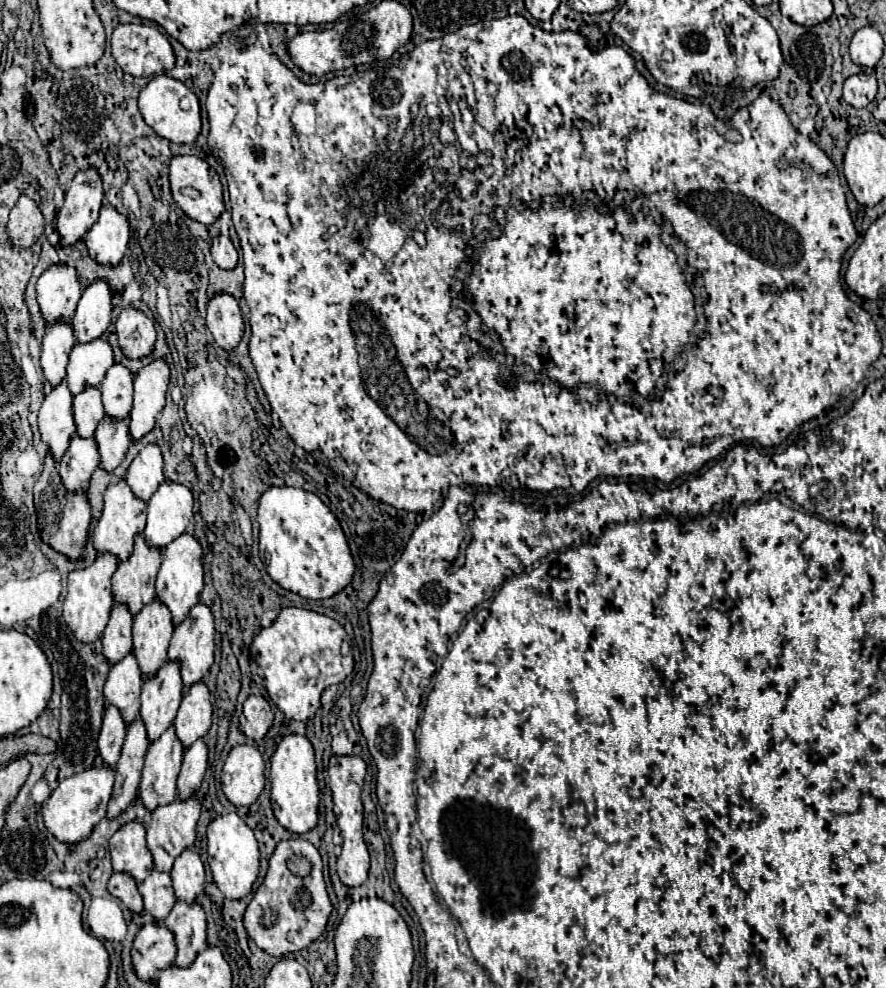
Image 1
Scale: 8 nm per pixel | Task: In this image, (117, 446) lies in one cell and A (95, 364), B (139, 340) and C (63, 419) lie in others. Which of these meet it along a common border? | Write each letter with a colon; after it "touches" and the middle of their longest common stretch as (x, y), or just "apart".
A: apart
B: apart
C: apart

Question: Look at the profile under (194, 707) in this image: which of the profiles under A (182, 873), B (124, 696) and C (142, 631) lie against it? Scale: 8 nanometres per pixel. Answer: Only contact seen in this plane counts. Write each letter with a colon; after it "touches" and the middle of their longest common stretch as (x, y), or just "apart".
A: apart
B: apart
C: apart

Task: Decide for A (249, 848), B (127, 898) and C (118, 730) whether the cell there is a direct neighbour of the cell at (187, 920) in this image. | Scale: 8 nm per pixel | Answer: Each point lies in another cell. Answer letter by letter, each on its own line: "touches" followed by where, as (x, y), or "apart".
A: apart
B: apart
C: apart

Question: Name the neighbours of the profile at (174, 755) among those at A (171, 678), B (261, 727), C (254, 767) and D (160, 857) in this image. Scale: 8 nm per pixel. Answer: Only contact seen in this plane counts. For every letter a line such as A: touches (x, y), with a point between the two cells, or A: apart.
A: touches (162, 733)
B: apart
C: apart
D: touches (163, 804)

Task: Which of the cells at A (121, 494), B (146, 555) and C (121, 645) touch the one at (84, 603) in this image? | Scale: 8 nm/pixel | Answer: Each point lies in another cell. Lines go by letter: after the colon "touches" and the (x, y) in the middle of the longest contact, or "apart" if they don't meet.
A: touches (112, 554)
B: touches (111, 583)
C: touches (107, 622)

